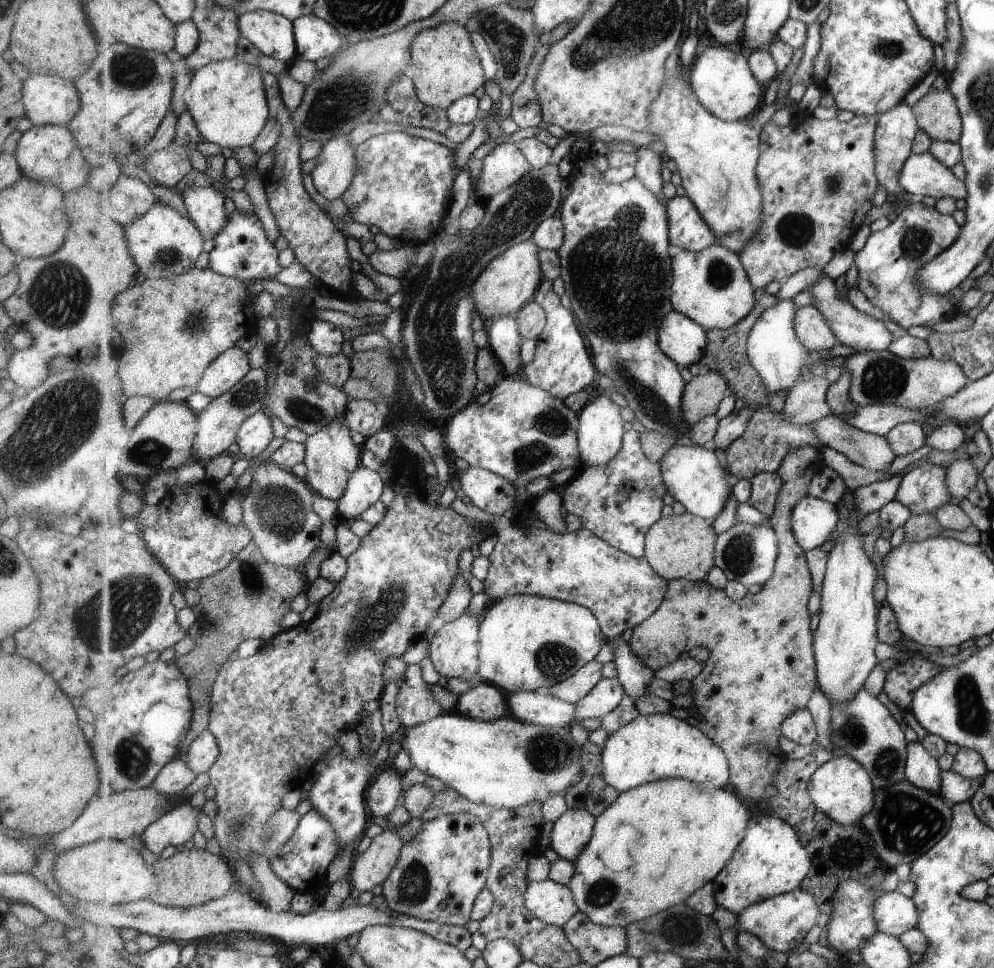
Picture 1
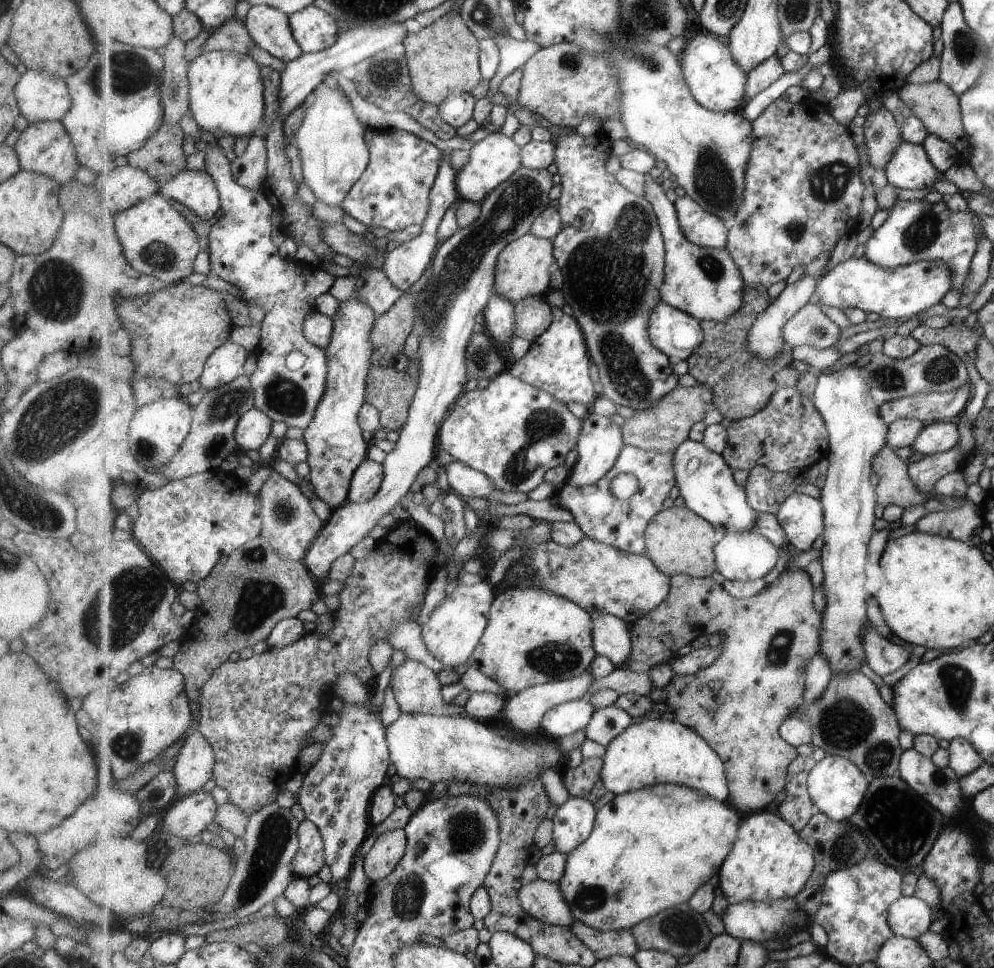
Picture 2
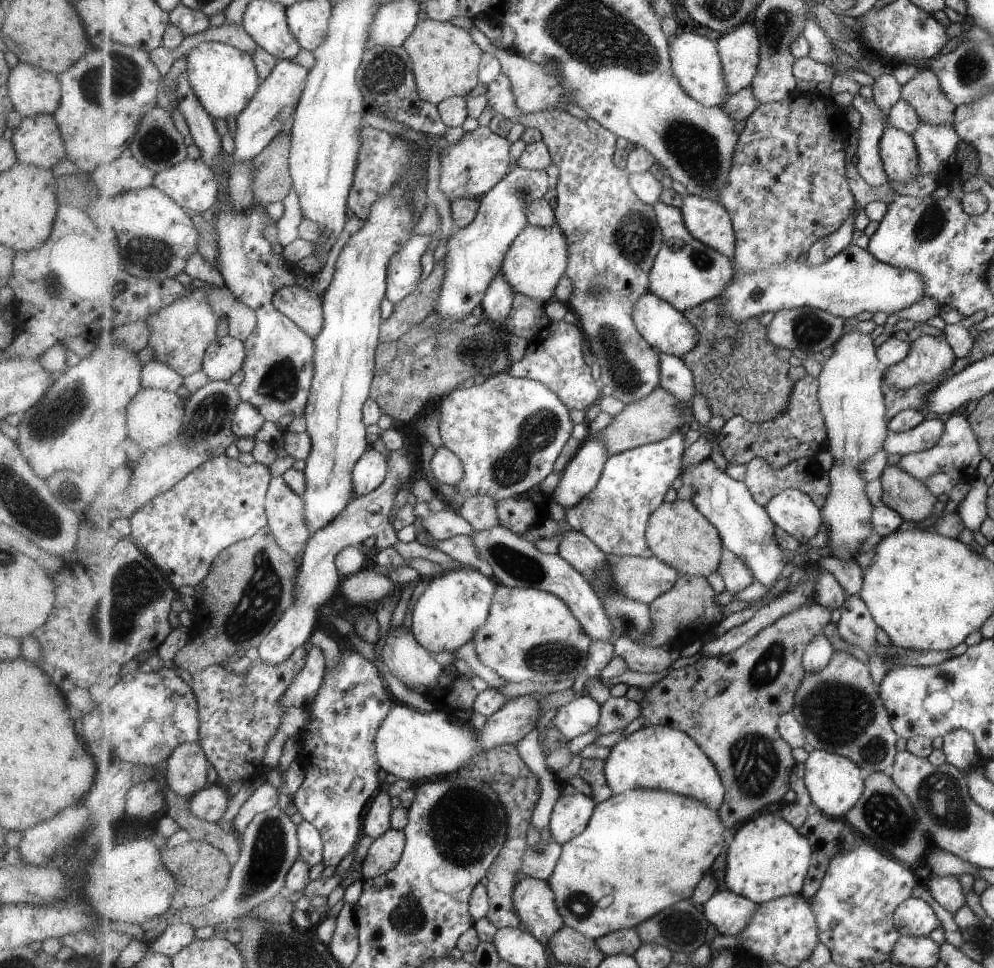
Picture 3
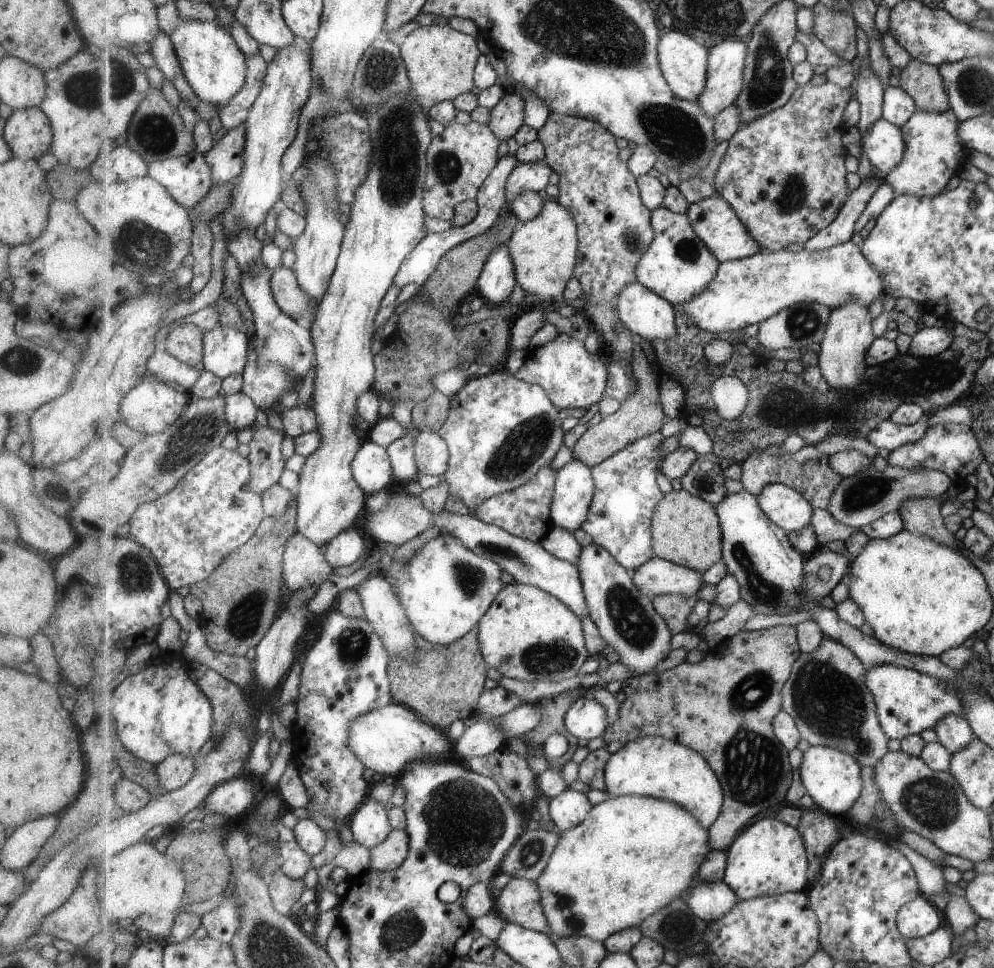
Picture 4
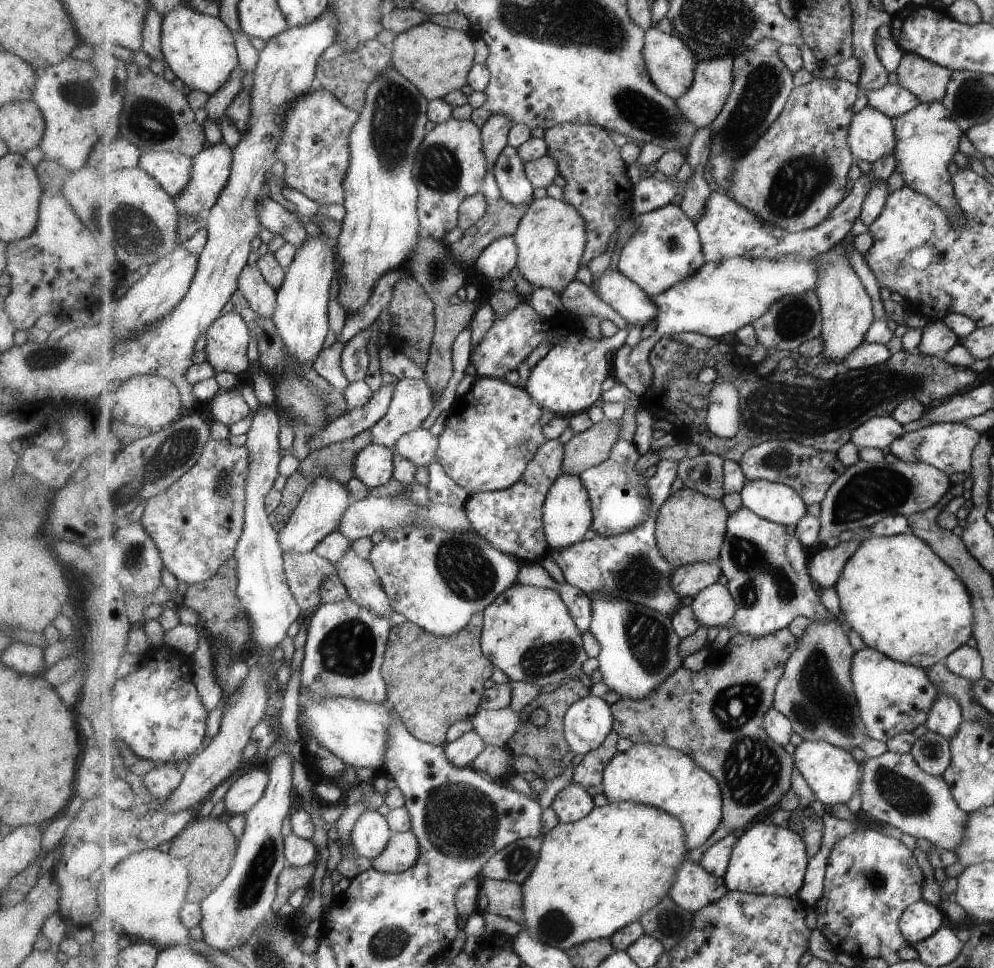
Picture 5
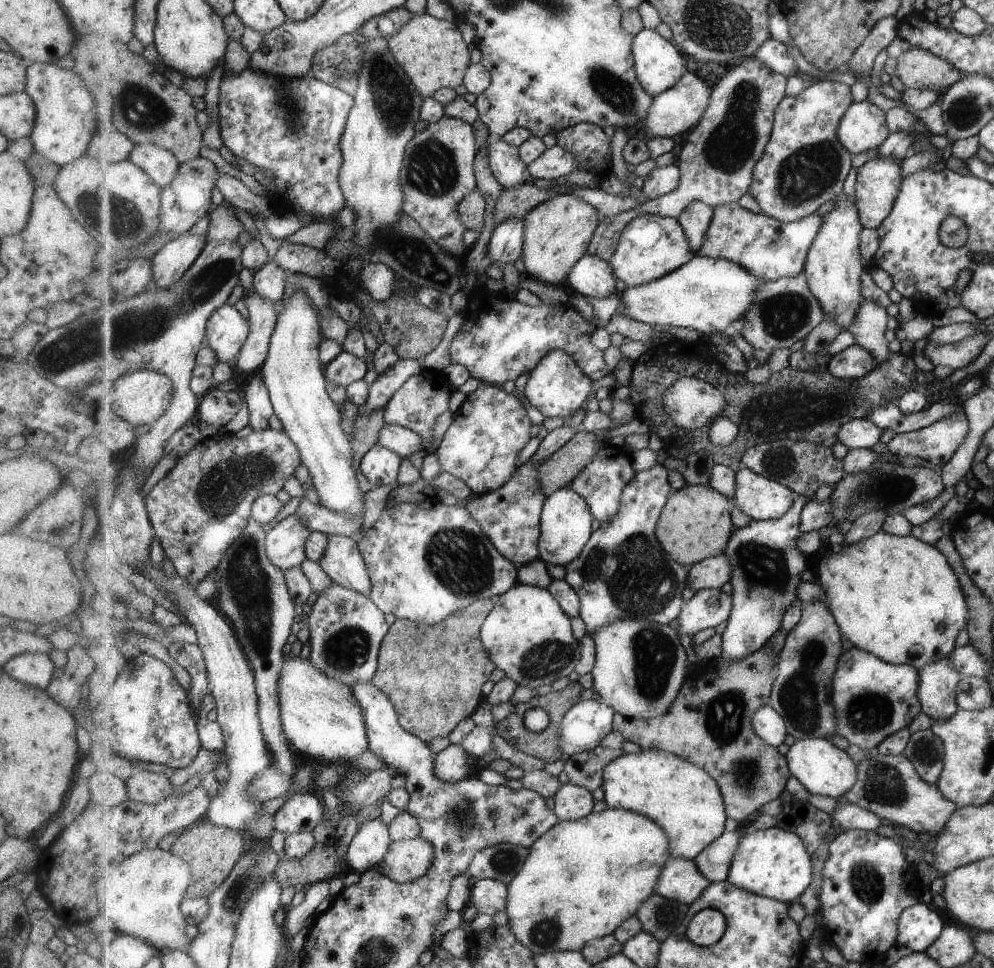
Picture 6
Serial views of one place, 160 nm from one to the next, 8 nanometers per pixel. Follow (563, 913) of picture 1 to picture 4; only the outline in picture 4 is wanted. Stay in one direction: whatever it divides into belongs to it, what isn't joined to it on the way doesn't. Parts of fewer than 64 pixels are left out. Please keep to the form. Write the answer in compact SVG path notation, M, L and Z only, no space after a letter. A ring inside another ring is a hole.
M513 877L499 890L495 898L495 909L506 922L552 936L537 881Z

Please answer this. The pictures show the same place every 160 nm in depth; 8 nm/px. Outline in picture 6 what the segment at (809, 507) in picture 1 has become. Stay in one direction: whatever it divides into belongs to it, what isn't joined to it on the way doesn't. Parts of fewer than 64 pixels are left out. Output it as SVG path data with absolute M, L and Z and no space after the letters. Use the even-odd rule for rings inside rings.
M747 466L737 472L733 501L752 519L764 521L784 517L792 509L796 496L788 486L761 476Z

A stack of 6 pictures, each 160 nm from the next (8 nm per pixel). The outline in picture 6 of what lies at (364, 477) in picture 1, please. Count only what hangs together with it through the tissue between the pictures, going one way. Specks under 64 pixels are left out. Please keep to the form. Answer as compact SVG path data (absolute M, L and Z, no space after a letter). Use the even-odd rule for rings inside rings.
M377 444L362 458L361 471L373 487L393 484L398 480L403 459L395 451Z

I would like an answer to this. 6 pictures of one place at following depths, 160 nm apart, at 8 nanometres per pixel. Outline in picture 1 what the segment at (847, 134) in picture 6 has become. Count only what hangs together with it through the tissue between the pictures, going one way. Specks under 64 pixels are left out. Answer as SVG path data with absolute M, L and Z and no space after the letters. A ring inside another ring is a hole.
M929 152L907 156L899 174L899 184L905 188L905 193L921 198L930 196L937 200L950 197L964 201L968 197L964 182L957 180L950 169L937 162Z

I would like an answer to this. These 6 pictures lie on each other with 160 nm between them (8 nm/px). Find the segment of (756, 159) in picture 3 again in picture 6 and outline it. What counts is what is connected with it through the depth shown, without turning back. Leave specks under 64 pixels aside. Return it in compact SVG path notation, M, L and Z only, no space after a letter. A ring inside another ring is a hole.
M817 81L803 89L798 95L787 95L776 110L774 131L766 146L764 156L756 162L751 196L758 202L761 210L770 217L790 223L811 216L827 200L842 193L845 180L851 172L851 151L847 150L838 137L841 118L853 104L851 88L838 81Z

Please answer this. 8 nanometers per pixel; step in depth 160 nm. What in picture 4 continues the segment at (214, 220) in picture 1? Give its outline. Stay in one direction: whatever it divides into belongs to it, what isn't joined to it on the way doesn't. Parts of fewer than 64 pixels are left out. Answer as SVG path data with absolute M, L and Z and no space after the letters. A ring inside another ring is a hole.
M191 151L149 165L149 175L160 182L186 209L193 210L214 186L211 165L204 153Z

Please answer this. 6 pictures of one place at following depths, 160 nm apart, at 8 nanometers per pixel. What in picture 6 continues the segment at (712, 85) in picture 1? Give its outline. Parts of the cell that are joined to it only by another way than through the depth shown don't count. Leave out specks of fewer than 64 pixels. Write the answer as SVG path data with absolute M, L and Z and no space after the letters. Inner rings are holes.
M643 29L634 36L632 45L639 80L652 97L672 89L685 76L685 54L657 30Z

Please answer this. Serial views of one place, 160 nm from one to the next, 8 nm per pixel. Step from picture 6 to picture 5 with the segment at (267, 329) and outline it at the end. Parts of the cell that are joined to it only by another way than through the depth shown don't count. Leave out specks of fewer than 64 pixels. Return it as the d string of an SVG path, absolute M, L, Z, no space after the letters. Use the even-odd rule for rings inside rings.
M257 262L245 265L239 277L239 290L258 315L271 319L276 311L278 292L267 282Z

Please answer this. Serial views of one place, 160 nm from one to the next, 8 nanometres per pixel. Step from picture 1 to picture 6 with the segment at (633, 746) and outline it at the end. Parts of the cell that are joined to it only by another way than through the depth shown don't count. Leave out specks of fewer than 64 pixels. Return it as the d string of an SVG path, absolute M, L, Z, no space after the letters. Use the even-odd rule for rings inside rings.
M643 749L638 753L623 753L605 767L602 790L609 807L644 814L662 826L669 835L669 850L673 857L695 861L707 846L725 832L728 812L718 782L704 768L672 752Z

